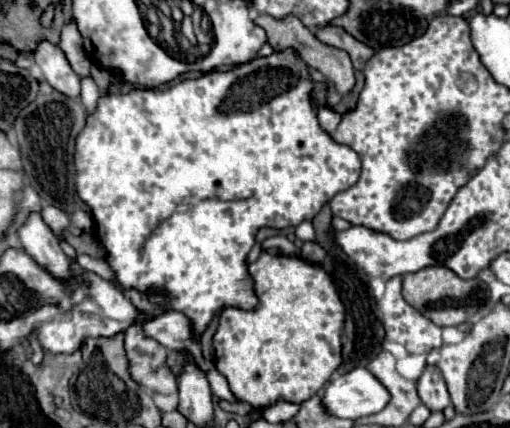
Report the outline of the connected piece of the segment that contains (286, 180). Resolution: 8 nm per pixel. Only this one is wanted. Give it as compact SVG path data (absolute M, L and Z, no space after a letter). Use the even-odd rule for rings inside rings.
M287 48L281 52L273 52L271 56L257 56L241 66L235 66L227 72L207 72L201 78L189 78L181 80L169 88L163 90L141 90L133 88L127 94L105 94L99 98L99 106L93 114L87 116L87 124L77 136L75 144L75 168L77 168L77 194L79 198L91 208L95 218L95 236L107 250L107 262L117 274L117 282L123 288L137 288L141 292L147 292L149 288L167 290L171 294L171 300L165 296L151 296L155 304L167 304L167 308L179 310L191 318L195 324L195 334L199 336L211 316L215 312L221 312L225 306L239 306L239 308L255 308L257 296L251 286L251 278L247 274L245 256L253 248L255 232L263 226L269 228L287 228L287 226L299 226L305 220L313 220L313 216L327 204L333 194L339 194L341 190L347 190L357 182L361 174L361 160L357 158L355 150L349 150L349 146L341 146L339 142L333 142L325 130L321 130L321 124L317 122L317 112L311 102L311 90L313 80L307 72L307 64L299 56L297 50ZM191 202L193 210L187 214L173 212L165 218L165 208L175 208L177 204Z

